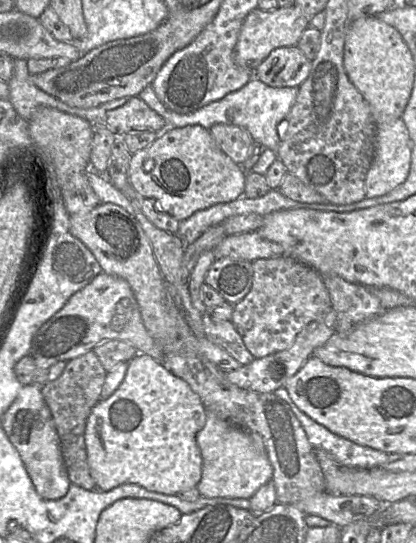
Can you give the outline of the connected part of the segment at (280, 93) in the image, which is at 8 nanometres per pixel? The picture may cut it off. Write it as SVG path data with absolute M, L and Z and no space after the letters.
M255 76L239 90L228 93L223 98L213 101L198 110L180 114L167 108L157 97L152 84L144 88L139 96L150 108L161 115L168 123L168 127L184 127L188 125L201 125L210 129L215 124L232 124L247 130L254 142L260 142L266 148L277 153L280 145L278 125L284 129L284 120L296 100L298 87L271 87Z

